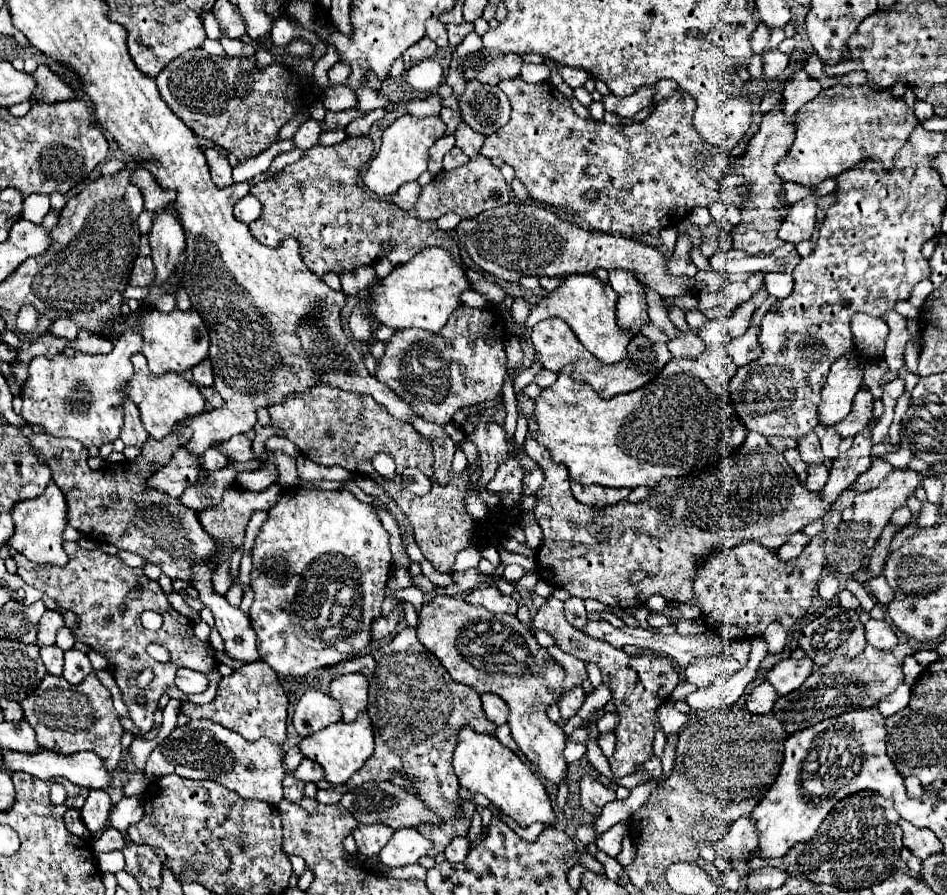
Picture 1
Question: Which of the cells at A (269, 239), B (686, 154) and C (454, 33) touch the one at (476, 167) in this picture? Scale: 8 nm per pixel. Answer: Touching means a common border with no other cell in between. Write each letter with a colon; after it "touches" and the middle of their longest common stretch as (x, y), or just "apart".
A: touches (420, 218)
B: touches (483, 155)
C: apart

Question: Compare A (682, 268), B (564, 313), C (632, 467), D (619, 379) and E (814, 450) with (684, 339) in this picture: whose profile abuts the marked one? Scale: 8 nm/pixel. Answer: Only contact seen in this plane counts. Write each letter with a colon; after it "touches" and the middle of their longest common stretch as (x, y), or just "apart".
A: apart
B: apart
C: touches (688, 357)
D: touches (669, 350)
E: apart

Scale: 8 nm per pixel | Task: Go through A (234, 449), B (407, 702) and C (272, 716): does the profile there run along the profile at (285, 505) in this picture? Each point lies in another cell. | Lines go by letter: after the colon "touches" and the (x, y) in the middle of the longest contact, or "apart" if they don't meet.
A: apart
B: touches (344, 661)
C: touches (270, 667)

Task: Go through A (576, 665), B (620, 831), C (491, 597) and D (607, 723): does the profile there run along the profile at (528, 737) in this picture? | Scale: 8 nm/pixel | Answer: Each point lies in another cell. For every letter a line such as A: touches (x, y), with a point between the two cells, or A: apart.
A: touches (561, 666)
B: apart
C: touches (487, 608)
D: apart

